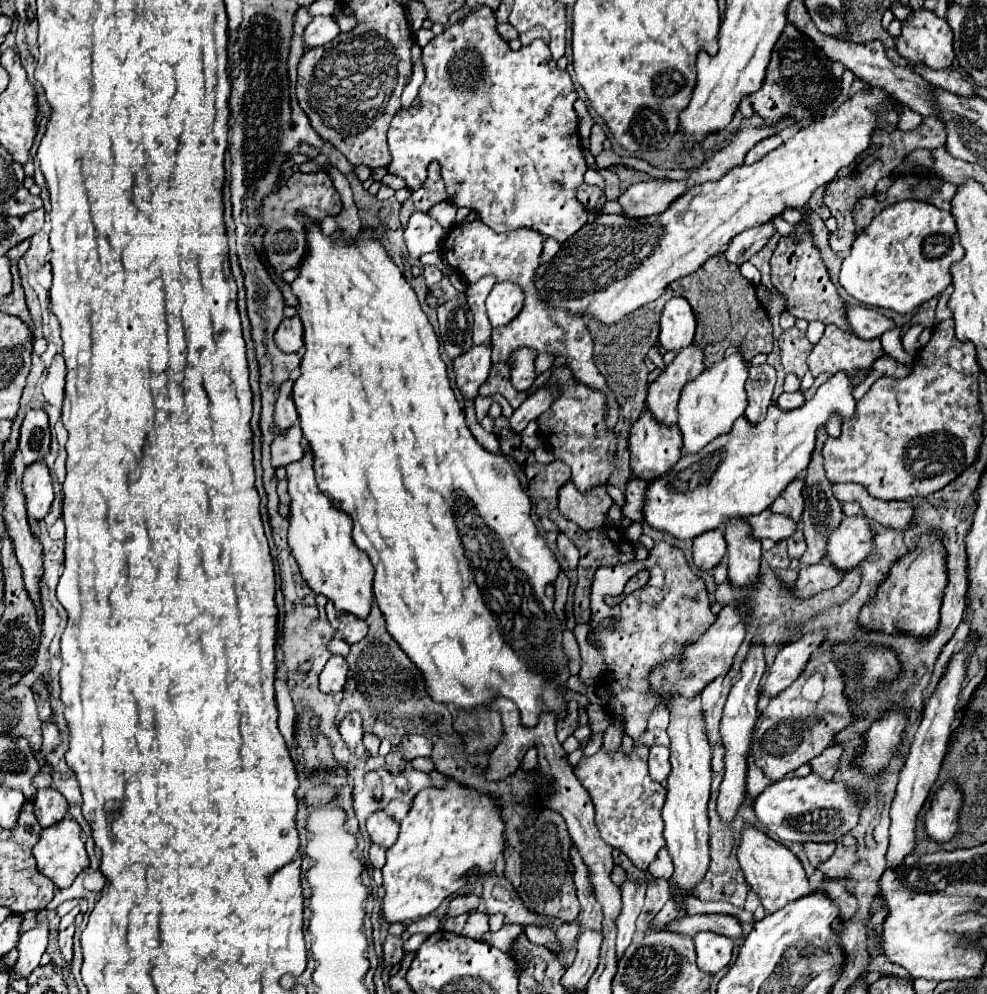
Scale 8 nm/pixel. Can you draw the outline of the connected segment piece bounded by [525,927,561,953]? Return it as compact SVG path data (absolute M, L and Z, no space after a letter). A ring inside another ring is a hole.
M531 927L531 929L525 929L529 941L537 943L537 945L545 945L549 947L553 953L557 953L561 947L553 943L553 931L551 929L541 929L541 927Z

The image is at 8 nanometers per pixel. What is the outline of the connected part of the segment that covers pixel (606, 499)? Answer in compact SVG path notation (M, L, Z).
M569 481L559 491L559 511L577 523L583 531L599 529L607 523L607 513L613 505L613 499L607 493L607 487L595 487L589 493L579 493L577 487Z

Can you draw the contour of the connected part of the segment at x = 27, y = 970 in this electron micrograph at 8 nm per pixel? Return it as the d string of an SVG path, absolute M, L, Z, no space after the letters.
M39 923L35 929L25 931L17 943L17 963L9 967L9 977L29 977L37 969L41 955L47 947L47 923Z

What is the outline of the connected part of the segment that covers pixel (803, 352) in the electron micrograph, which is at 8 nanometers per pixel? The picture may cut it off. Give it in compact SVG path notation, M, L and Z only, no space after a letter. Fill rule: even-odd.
M797 327L783 331L779 337L779 355L785 373L795 373L797 377L803 377L807 371L807 357L811 349L811 341Z

